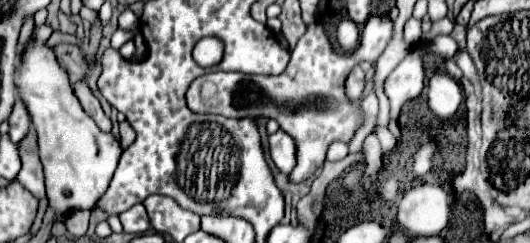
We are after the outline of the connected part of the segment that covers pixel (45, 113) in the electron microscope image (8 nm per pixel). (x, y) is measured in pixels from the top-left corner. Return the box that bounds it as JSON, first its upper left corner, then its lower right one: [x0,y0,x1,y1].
[16,26,122,216]

